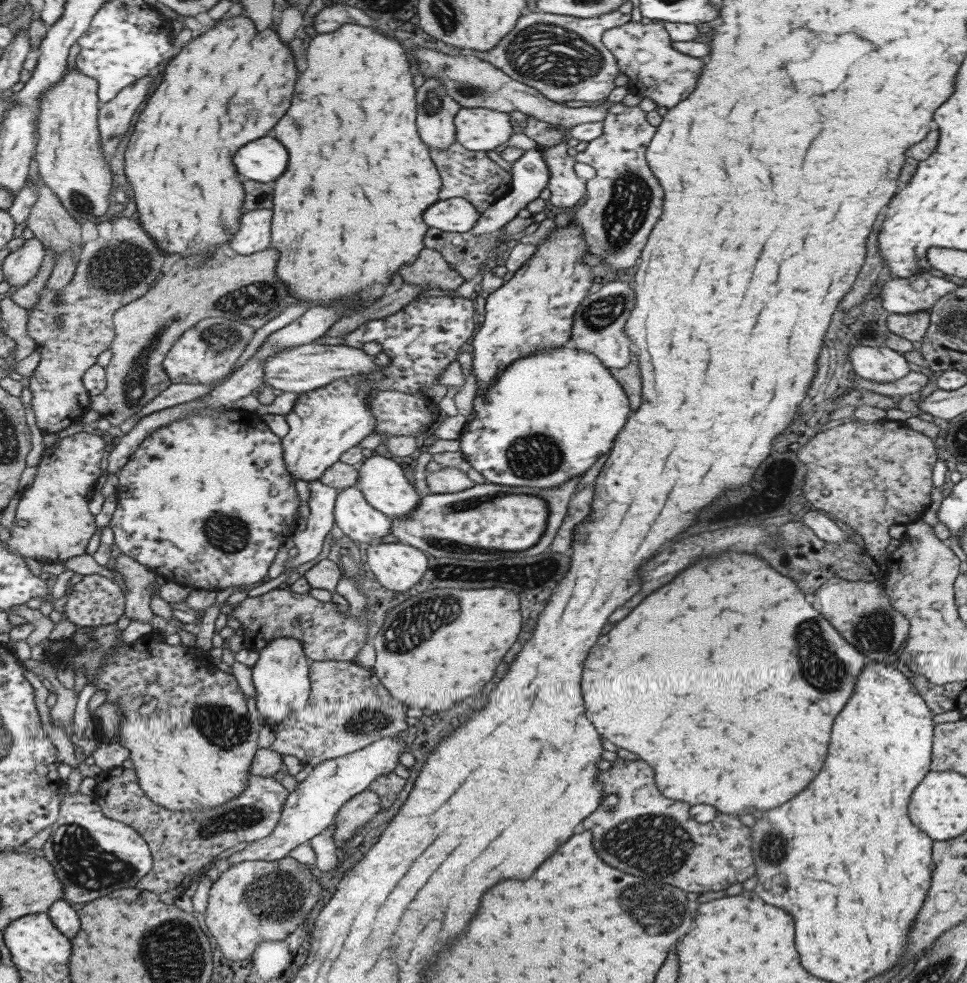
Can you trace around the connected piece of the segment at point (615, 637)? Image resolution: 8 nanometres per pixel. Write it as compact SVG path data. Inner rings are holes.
M727 552L719 556L719 574L725 574L725 572L727 574L761 574L761 576L717 576L717 556L703 558L695 562L691 568L685 568L681 574L677 574L671 580L671 584L665 584L663 588L649 594L621 622L617 622L615 628L611 628L607 634L597 638L595 646L589 650L585 664L583 664L581 694L583 694L583 704L585 704L585 716L594 728L597 728L597 734L613 742L615 746L637 754L639 759L653 768L653 774L655 774L653 780L665 798L679 800L689 806L709 804L719 814L739 816L741 812L743 814L765 812L769 808L763 808L763 806L779 806L787 802L797 792L801 792L813 780L813 776L817 776L817 772L823 766L825 752L829 746L833 718L839 714L839 710L849 700L853 692L853 684L868 658L852 644L847 643L831 626L831 623L810 606L809 598L797 588L793 580L779 576L763 560L745 556L745 554ZM797 624L799 624L799 638L801 636L805 640L809 638L809 642L805 644L799 642L799 650L803 652L807 650L809 654L797 654Z

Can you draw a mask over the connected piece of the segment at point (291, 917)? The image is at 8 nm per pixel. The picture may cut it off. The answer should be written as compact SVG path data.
M291 857L281 860L245 860L229 865L208 891L201 921L227 960L247 960L255 947L281 941L291 934L315 906L319 884L307 865Z

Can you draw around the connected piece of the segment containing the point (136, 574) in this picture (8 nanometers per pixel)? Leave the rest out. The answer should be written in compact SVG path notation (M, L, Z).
M119 554L114 563L113 570L122 575L126 585L124 615L131 622L150 623L154 615L150 610L148 585L155 581L156 574L125 554Z

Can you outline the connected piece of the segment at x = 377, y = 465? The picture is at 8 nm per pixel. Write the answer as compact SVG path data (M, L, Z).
M381 450L366 453L361 464L358 464L357 470L357 480L354 486L361 491L363 498L381 514L388 516L389 519L403 518L403 516L409 516L417 508L419 495L403 476L402 468Z

